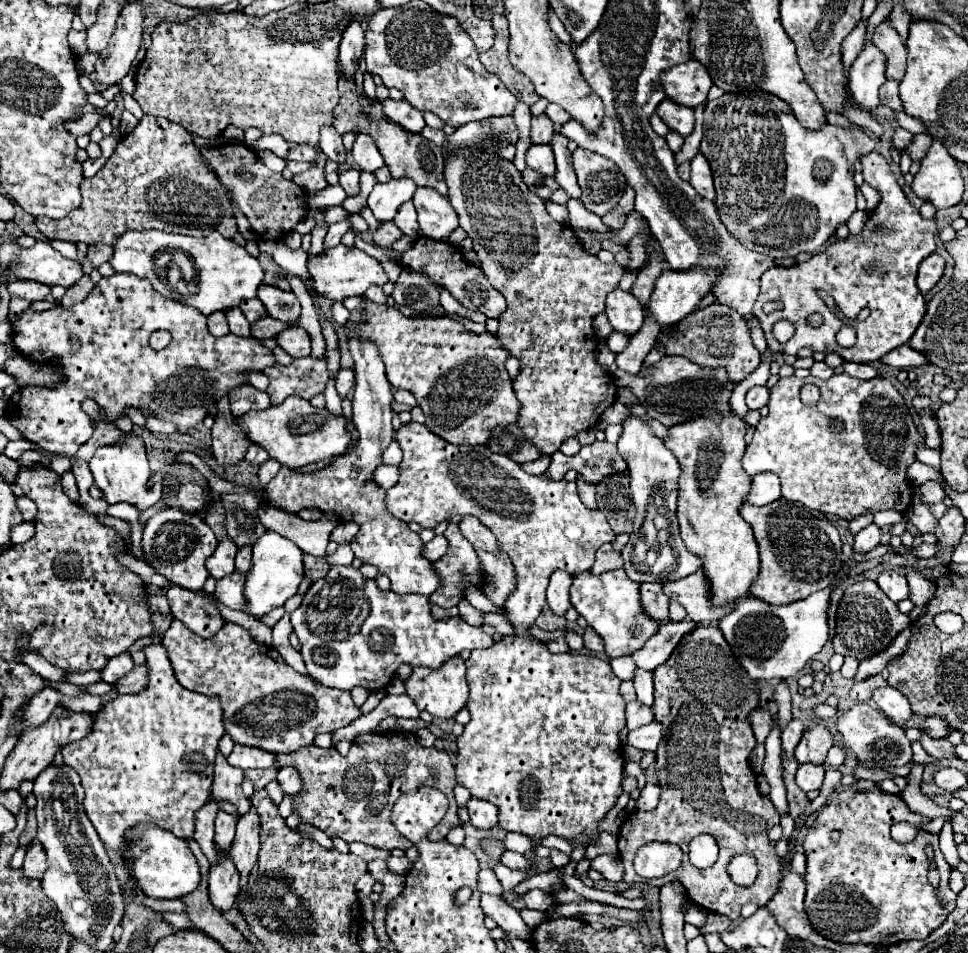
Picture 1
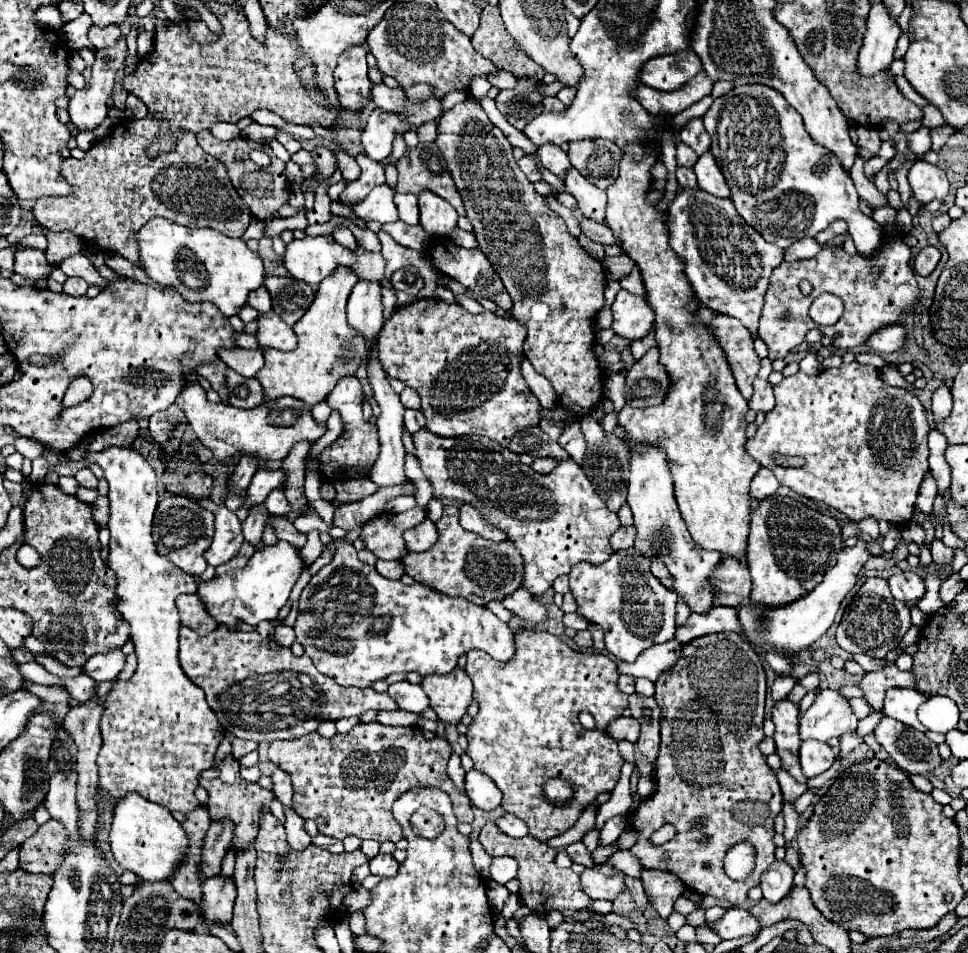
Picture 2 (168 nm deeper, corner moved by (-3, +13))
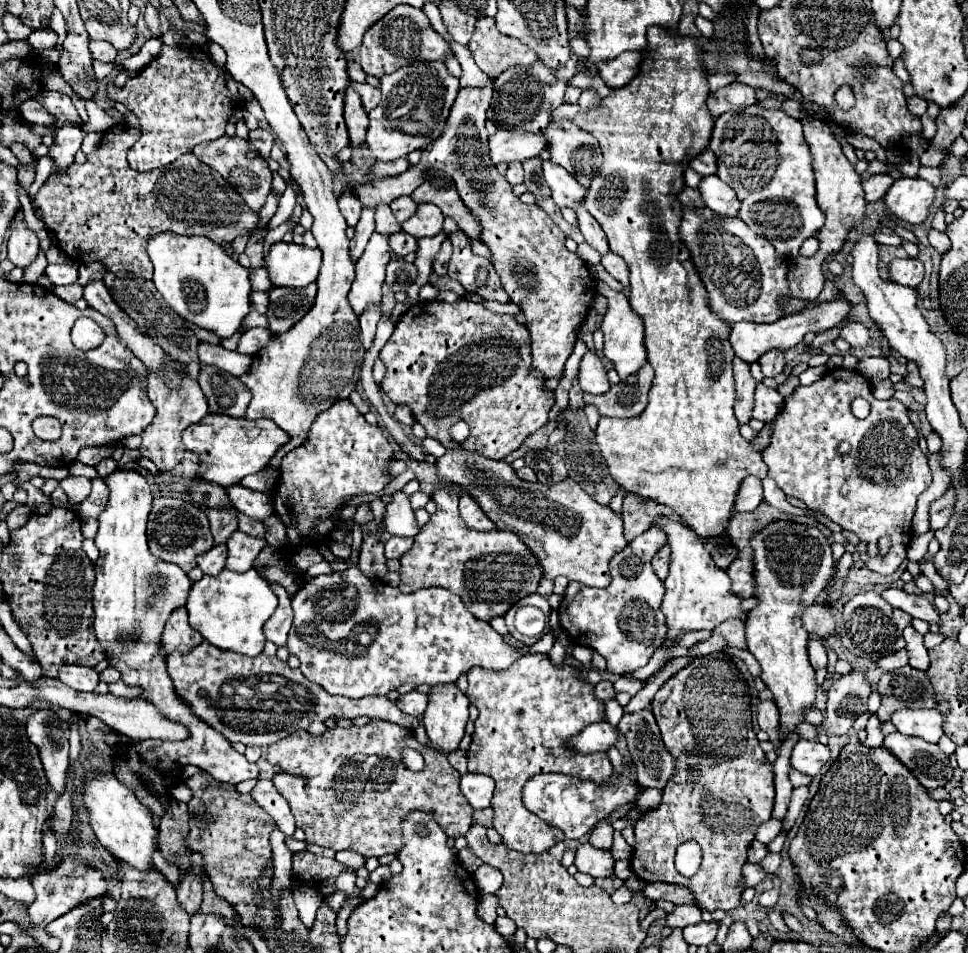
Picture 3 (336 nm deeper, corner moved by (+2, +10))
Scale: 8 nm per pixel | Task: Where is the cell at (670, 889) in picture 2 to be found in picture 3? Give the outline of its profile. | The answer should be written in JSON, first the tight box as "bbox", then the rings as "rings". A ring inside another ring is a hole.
{"bbox":[667,904,701,928],"rings":[[[679,904],[675,906],[675,910],[667,916],[667,926],[671,928],[685,928],[693,922],[699,922],[701,918],[701,912],[697,906],[693,904]]]}

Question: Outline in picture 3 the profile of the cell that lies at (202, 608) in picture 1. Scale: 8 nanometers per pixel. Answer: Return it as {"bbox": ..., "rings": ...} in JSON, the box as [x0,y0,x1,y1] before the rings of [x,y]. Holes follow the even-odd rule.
{"bbox":[163,608,201,656],"rings":[[[179,608],[171,618],[167,620],[167,626],[163,630],[163,652],[165,656],[171,652],[181,652],[187,654],[195,646],[201,644],[201,634],[193,630],[187,622],[187,610]]]}

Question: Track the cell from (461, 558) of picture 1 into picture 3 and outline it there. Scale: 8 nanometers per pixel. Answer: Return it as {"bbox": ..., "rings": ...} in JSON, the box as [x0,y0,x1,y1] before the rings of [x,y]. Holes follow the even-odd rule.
{"bbox":[401,488,543,622],"rings":[[[437,488],[431,500],[437,504],[437,512],[421,528],[411,550],[401,556],[401,592],[411,594],[431,586],[447,588],[459,594],[475,618],[485,622],[491,622],[495,616],[505,616],[513,604],[537,592],[543,576],[541,564],[515,532],[477,532],[467,528],[459,516],[459,494],[455,490]]]}

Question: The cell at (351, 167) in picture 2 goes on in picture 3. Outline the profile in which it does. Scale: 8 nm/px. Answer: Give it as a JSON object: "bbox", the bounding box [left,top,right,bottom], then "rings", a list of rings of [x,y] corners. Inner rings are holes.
{"bbox":[339,186,361,226],"rings":[[[345,186],[341,196],[339,196],[339,208],[341,208],[341,214],[343,218],[347,220],[347,226],[357,226],[359,222],[359,216],[361,216],[361,210],[359,210],[361,202],[355,198],[355,194],[351,194],[351,188]]]}

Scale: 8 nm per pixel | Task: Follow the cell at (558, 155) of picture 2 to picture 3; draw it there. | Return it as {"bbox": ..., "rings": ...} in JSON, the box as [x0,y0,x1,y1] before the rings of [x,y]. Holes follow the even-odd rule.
{"bbox":[543,160,585,210],"rings":[[[545,160],[543,162],[543,176],[545,176],[545,180],[553,192],[553,200],[559,208],[575,210],[583,202],[585,188],[567,170]]]}

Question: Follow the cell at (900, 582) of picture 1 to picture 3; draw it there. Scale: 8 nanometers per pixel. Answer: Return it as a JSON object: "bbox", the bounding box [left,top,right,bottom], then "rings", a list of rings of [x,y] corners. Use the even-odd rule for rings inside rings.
{"bbox":[881,588,941,626],"rings":[[[887,588],[881,592],[881,596],[895,608],[905,610],[907,614],[911,614],[913,618],[925,620],[929,626],[937,624],[941,626],[941,618],[939,612],[929,604],[929,600],[925,596],[915,596],[915,594],[907,594],[901,588]]]}

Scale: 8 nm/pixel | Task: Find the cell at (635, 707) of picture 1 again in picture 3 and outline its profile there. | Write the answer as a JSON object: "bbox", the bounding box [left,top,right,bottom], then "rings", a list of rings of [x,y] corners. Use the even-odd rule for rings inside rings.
{"bbox":[617,708,675,790],"rings":[[[649,708],[635,712],[635,714],[623,714],[621,722],[617,724],[617,730],[625,736],[627,740],[627,748],[631,752],[633,764],[637,766],[637,782],[641,788],[659,788],[663,790],[667,786],[667,782],[673,778],[675,772],[675,758],[669,754],[669,750],[665,748],[663,740],[661,740],[661,732],[659,726],[655,722],[655,716]]]}

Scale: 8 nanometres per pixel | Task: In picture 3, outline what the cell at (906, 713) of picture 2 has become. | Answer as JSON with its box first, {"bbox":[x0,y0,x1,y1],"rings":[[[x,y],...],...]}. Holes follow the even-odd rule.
{"bbox":[893,710,943,744],"rings":[[[897,710],[893,714],[895,728],[905,736],[917,736],[937,744],[943,736],[943,716],[939,710]]]}

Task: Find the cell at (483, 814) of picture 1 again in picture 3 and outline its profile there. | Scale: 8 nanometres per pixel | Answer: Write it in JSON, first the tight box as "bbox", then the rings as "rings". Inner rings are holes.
{"bbox":[461,772,493,810],"rings":[[[467,772],[461,776],[461,792],[475,810],[489,808],[493,798],[493,786],[493,780],[483,774]]]}

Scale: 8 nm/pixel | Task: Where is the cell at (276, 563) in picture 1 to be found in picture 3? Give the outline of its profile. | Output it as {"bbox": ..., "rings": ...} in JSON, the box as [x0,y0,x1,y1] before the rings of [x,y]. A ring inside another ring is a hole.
{"bbox":[185,568,277,656],"rings":[[[253,568],[245,574],[223,570],[217,576],[203,576],[193,582],[185,604],[189,612],[189,624],[219,650],[231,650],[245,656],[257,656],[263,652],[267,642],[263,624],[271,618],[277,608],[277,596],[271,586]]]}

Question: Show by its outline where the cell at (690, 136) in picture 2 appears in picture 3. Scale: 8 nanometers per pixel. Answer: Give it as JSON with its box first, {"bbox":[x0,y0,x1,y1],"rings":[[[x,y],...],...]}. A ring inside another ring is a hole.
{"bbox":[691,150,717,178],"rings":[[[705,150],[703,154],[699,154],[699,158],[691,160],[691,168],[703,178],[711,176],[711,174],[717,174],[717,158],[711,150]]]}

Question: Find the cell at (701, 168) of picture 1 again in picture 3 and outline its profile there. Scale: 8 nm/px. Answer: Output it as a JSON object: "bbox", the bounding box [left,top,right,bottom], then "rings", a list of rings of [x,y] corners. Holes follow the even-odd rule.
{"bbox":[699,176,741,218],"rings":[[[719,176],[703,178],[699,192],[701,192],[707,208],[711,208],[715,214],[729,216],[729,218],[739,216],[741,204],[737,200],[737,194],[735,194],[735,190],[731,190],[731,186],[727,186],[723,180],[719,180]]]}

